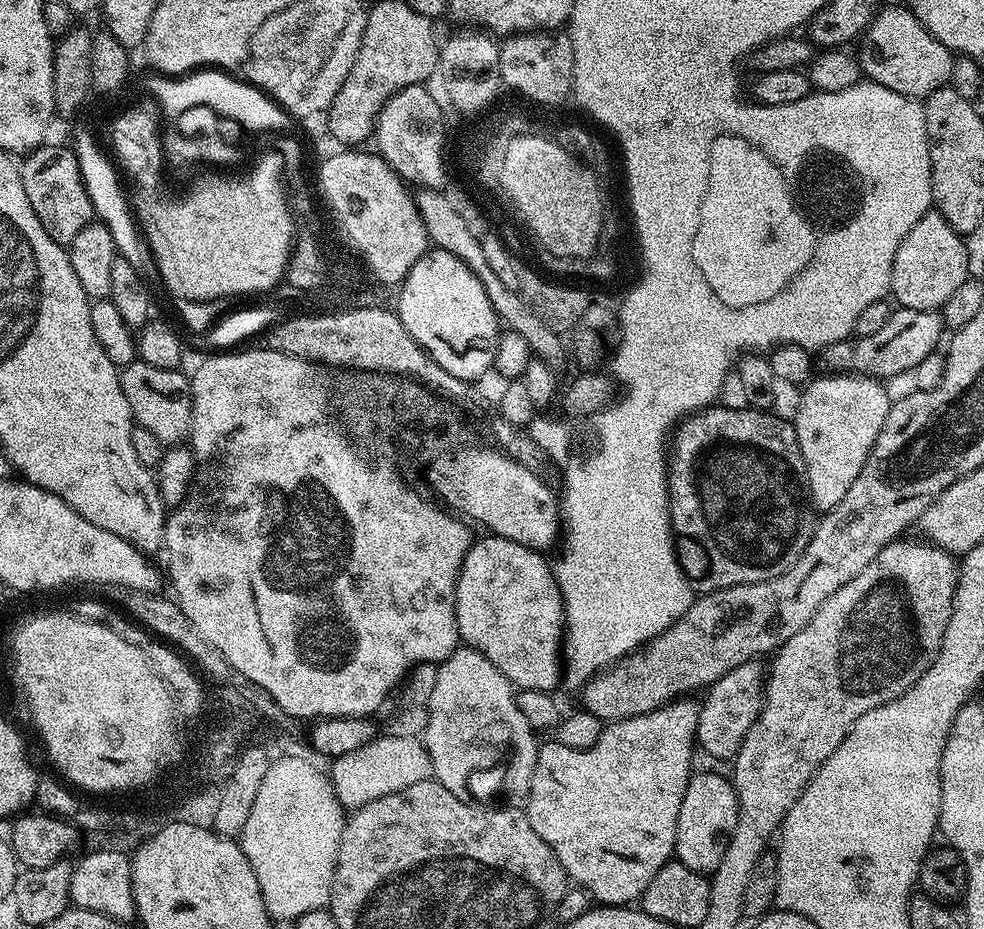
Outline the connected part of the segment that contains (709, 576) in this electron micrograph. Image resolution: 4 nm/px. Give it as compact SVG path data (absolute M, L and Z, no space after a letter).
M713 406L705 408L702 412L693 412L692 415L684 417L677 423L670 436L670 447L666 452L666 475L668 478L668 517L672 520L672 531L674 533L674 547L676 559L680 561L680 569L688 577L693 585L700 584L699 591L717 592L730 586L742 586L754 582L766 582L770 578L778 578L798 558L812 540L813 531L818 523L814 515L814 509L810 503L808 489L804 478L804 463L796 437L796 425L791 419L783 420L780 416L772 416L771 411L756 411L749 406L742 408L720 408Z

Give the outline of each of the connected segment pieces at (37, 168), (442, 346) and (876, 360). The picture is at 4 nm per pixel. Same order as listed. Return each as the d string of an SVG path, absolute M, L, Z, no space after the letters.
M45 142L27 153L20 164L20 177L22 186L26 186L26 198L30 198L34 214L38 214L38 222L42 222L46 234L50 234L54 242L65 246L72 244L78 233L93 223L91 196L84 185L79 158L69 145L67 148L64 144Z
M429 250L408 271L399 285L400 297L394 303L394 310L400 315L402 326L410 330L414 342L418 342L428 351L430 358L454 374L454 378L462 378L476 382L479 376L484 376L492 368L492 359L496 353L496 340L502 331L502 325L494 314L494 306L490 306L490 298L486 298L486 290L482 290L482 282L454 254Z
M897 307L875 334L839 340L823 349L824 364L828 367L825 369L832 374L856 373L884 382L887 376L909 373L918 362L922 362L939 347L937 344L942 334L943 319L939 313Z

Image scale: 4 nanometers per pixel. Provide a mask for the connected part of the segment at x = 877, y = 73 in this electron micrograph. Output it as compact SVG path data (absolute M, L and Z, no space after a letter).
M881 7L872 19L872 25L864 31L858 47L861 73L872 83L886 86L886 90L894 90L903 96L929 96L952 79L954 53L942 46L942 42L938 42L938 38L934 38L907 7Z

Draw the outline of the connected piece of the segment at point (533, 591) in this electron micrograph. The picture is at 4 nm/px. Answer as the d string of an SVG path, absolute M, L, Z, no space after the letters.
M484 534L484 537L477 539L472 548L466 554L466 558L460 567L460 576L456 580L456 621L460 631L460 639L469 648L481 652L487 660L494 662L498 670L517 689L529 688L529 690L542 690L552 692L555 684L559 685L562 680L562 645L564 643L564 603L560 597L560 591L556 586L556 580L552 577L552 570L549 561L544 561L539 551L534 548L527 548L518 542L510 542L501 536Z

